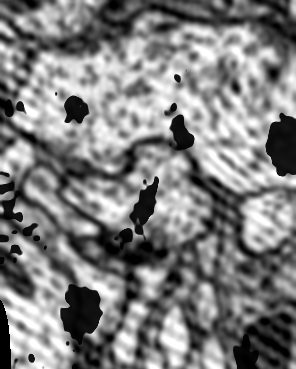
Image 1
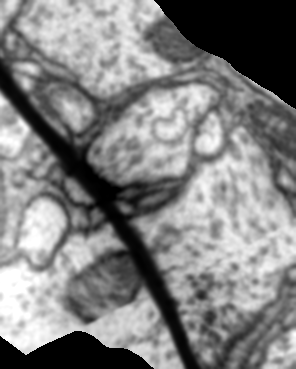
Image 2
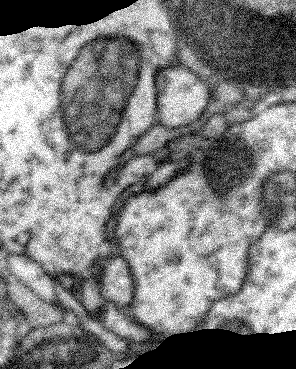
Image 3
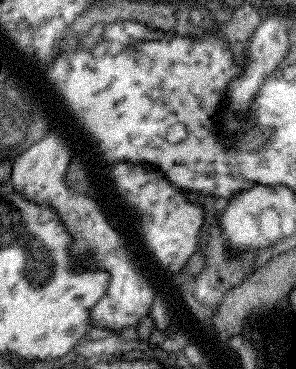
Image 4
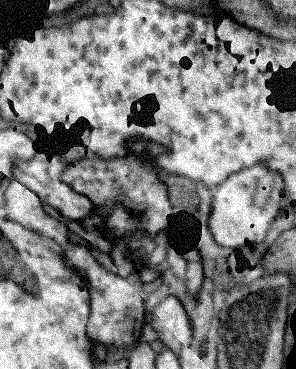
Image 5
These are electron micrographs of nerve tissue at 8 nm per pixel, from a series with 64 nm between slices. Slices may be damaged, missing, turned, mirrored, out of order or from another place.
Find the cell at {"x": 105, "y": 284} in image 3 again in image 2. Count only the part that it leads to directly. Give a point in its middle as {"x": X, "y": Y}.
{"x": 210, "y": 135}

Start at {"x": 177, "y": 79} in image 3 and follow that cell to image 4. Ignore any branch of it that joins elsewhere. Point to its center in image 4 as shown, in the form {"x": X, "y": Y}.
{"x": 244, "y": 215}

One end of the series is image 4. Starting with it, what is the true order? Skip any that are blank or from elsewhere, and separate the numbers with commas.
4, 1, 5, 2, 3

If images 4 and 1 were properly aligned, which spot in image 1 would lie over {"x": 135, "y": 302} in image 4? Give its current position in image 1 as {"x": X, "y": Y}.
{"x": 102, "y": 332}

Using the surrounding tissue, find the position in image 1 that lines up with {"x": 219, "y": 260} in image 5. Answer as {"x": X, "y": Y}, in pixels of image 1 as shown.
{"x": 239, "y": 271}

